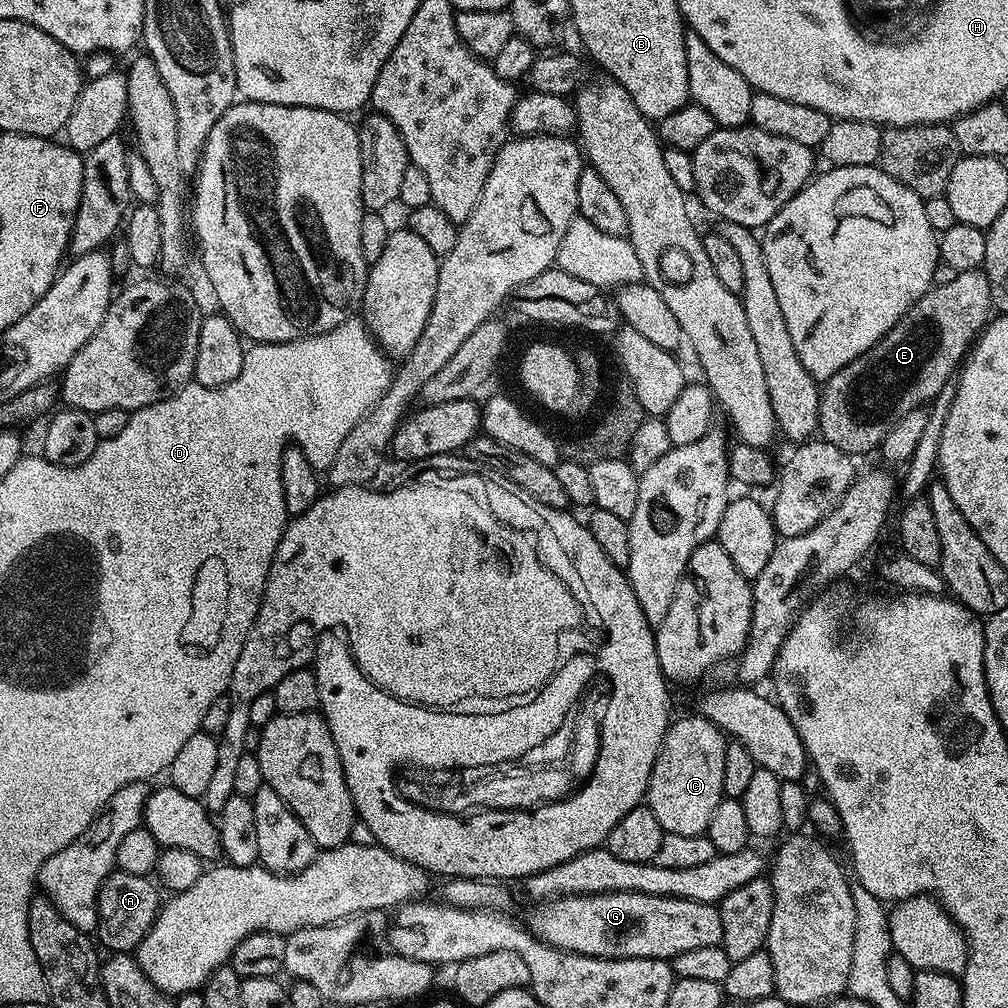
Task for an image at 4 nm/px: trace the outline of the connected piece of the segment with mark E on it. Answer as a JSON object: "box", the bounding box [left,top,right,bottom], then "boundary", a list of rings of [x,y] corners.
{"box":[818,268,993,454],"boundary":[[[975,268],[974,270],[966,270],[965,272],[957,272],[952,281],[945,284],[937,284],[929,288],[928,293],[922,298],[918,298],[918,302],[914,302],[914,306],[908,309],[905,316],[901,318],[888,331],[878,344],[868,352],[863,352],[858,358],[854,358],[854,362],[850,362],[842,370],[838,370],[838,374],[834,374],[828,380],[823,381],[820,388],[820,422],[818,432],[823,439],[828,440],[834,446],[838,446],[838,450],[849,454],[857,454],[856,452],[868,452],[879,449],[880,443],[886,438],[886,434],[890,434],[890,430],[894,426],[894,422],[898,422],[898,418],[910,414],[910,410],[928,406],[935,398],[939,391],[942,390],[957,375],[958,369],[961,367],[962,361],[967,357],[971,347],[976,343],[981,332],[984,331],[989,323],[990,317],[993,315],[992,299],[990,298],[990,282],[986,278],[983,270]]]}

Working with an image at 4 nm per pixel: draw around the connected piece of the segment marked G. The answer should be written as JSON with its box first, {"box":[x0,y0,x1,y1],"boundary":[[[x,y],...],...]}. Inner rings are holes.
{"box":[526,892,722,961],"boundary":[[[593,892],[591,894],[560,894],[555,898],[548,898],[545,904],[540,904],[528,916],[526,927],[532,935],[539,938],[551,948],[560,948],[564,952],[576,952],[580,956],[599,956],[601,960],[633,960],[646,958],[647,960],[673,961],[678,954],[686,954],[686,950],[698,950],[698,946],[714,946],[720,944],[722,938],[722,914],[716,904],[707,904],[697,900],[687,900],[681,896],[655,896],[645,892]]]}

